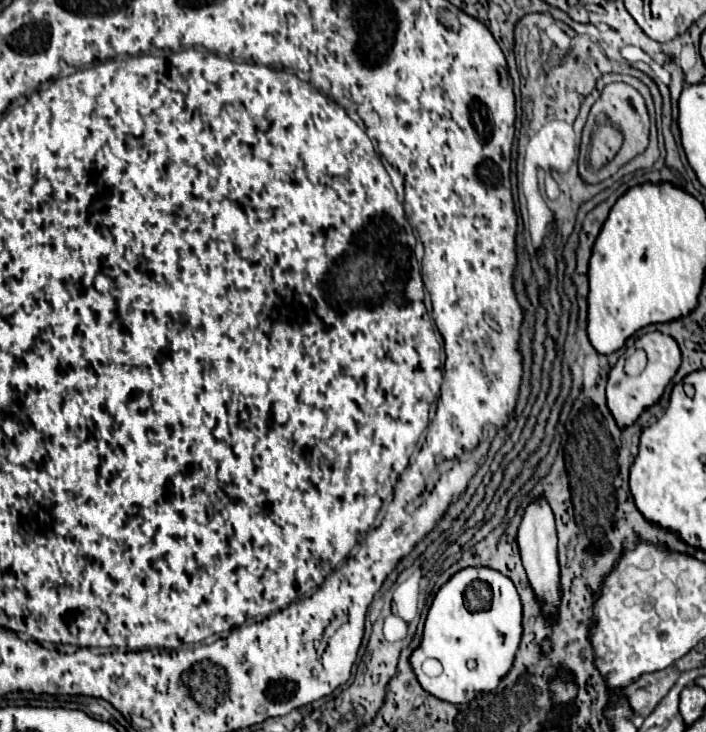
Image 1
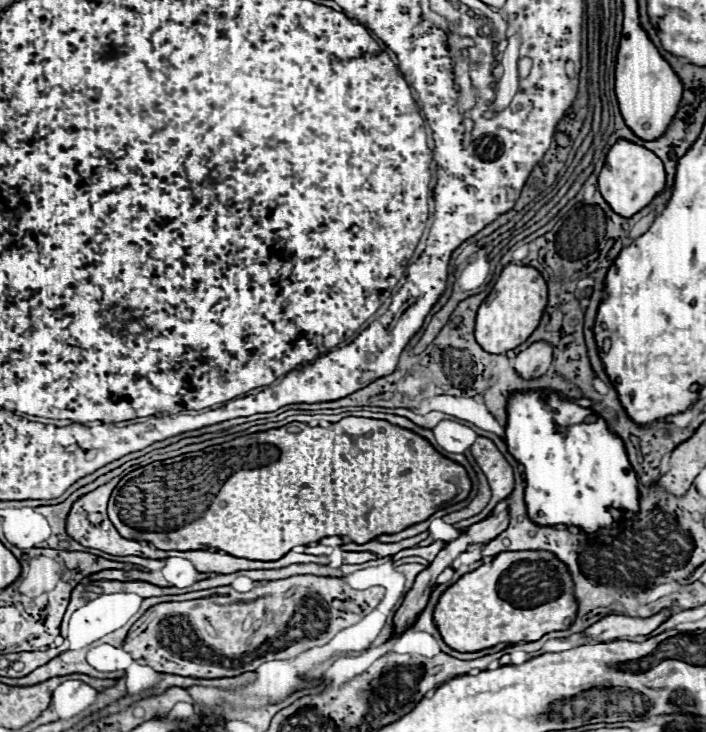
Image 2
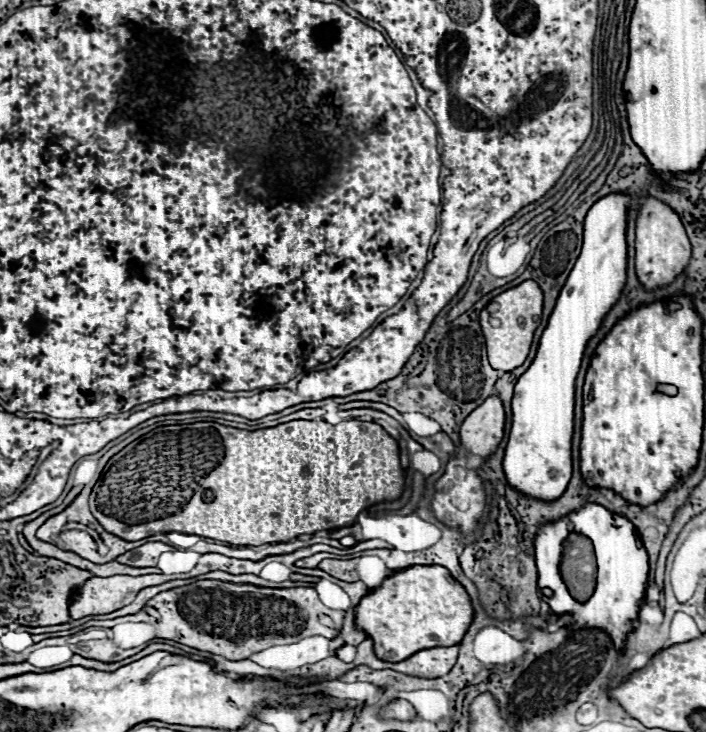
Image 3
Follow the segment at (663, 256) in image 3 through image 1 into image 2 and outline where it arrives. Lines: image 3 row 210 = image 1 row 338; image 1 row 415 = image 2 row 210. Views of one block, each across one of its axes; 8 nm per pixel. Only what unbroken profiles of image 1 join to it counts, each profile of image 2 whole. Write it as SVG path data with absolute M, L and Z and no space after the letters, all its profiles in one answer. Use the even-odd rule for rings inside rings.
M618 140L606 156L606 164L600 172L600 192L604 196L604 200L610 204L610 208L622 216L622 218L630 218L636 212L640 212L642 208L646 208L662 190L664 190L664 182L666 182L666 174L664 174L664 166L662 160L658 160L658 156L650 150L646 150L644 146L632 144L628 140Z

